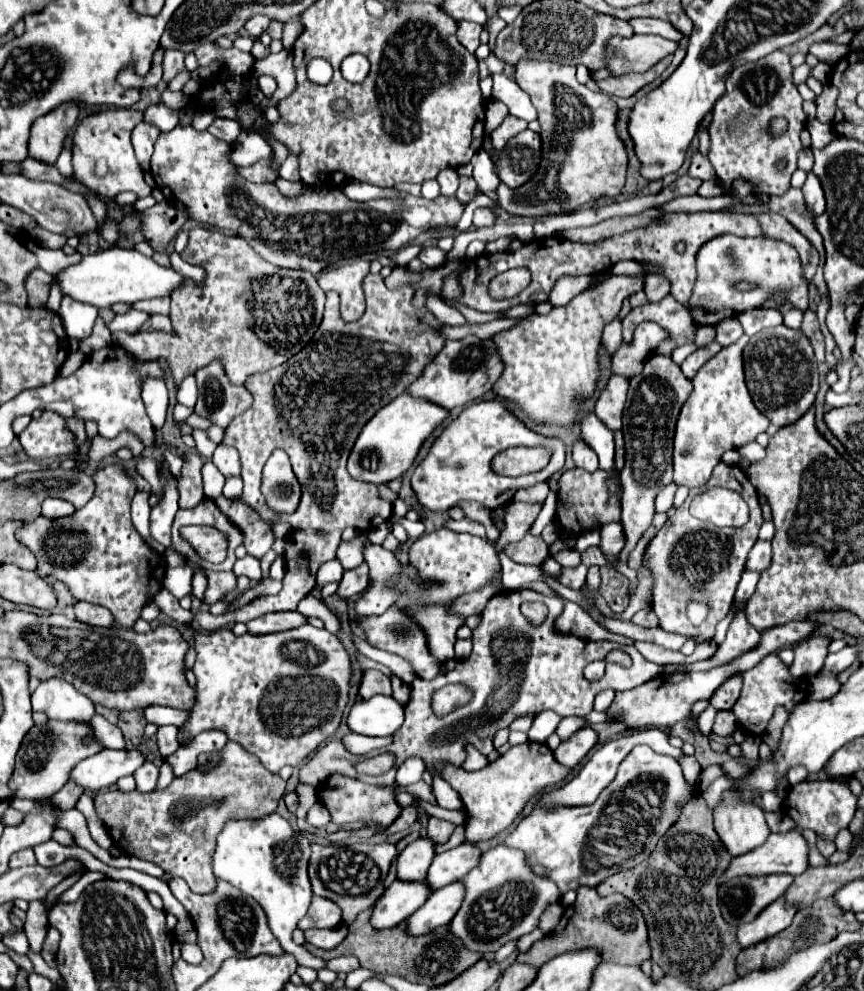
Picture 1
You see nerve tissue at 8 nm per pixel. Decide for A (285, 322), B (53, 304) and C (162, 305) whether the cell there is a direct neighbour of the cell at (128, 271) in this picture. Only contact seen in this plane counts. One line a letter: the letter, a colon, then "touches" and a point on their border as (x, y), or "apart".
A: touches (179, 288)
B: touches (59, 288)
C: touches (150, 298)

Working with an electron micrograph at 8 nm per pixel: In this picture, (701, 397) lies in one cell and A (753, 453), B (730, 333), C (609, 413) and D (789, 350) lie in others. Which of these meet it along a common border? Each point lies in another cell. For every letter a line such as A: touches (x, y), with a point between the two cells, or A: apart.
A: touches (746, 444)
B: touches (733, 342)
C: apart
D: touches (748, 389)

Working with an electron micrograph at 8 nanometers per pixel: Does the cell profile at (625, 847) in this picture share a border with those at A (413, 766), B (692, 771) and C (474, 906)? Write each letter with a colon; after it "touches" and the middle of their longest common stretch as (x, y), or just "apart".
A: apart
B: touches (682, 773)
C: touches (532, 867)

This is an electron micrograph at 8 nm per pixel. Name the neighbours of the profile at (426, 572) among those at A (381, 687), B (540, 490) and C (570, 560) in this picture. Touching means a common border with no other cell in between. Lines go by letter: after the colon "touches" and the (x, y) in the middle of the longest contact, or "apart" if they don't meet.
A: apart
B: touches (527, 502)
C: apart

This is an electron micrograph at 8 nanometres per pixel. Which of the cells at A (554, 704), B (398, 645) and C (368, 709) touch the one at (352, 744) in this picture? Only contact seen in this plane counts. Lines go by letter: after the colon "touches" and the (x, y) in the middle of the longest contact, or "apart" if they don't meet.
A: touches (366, 753)
B: apart
C: touches (370, 736)

